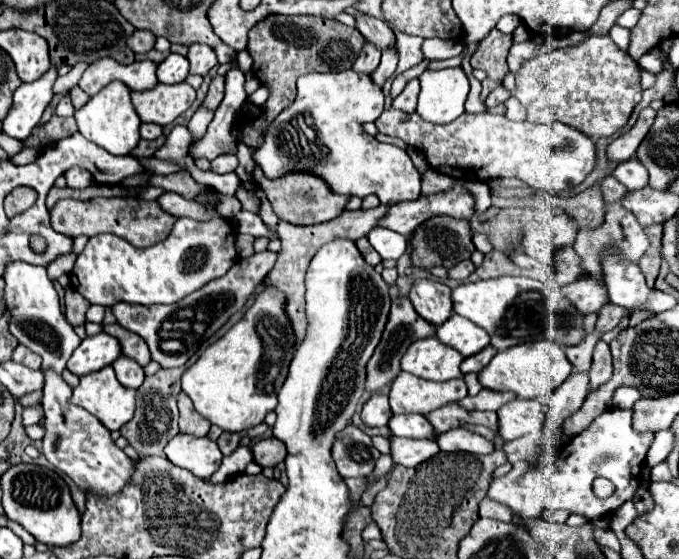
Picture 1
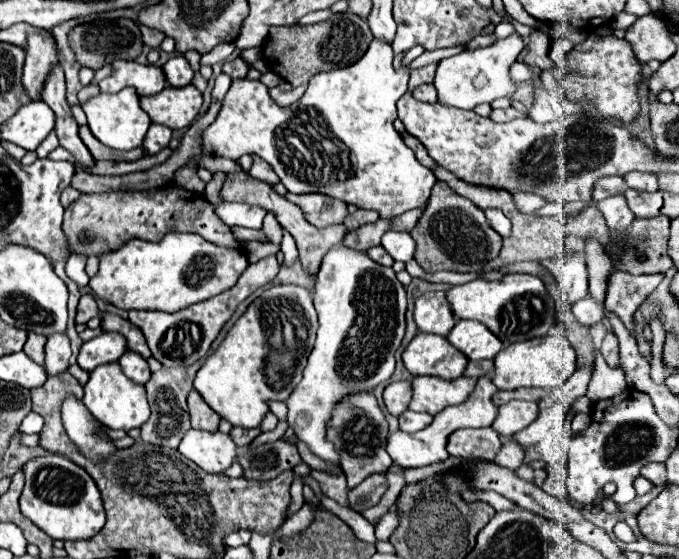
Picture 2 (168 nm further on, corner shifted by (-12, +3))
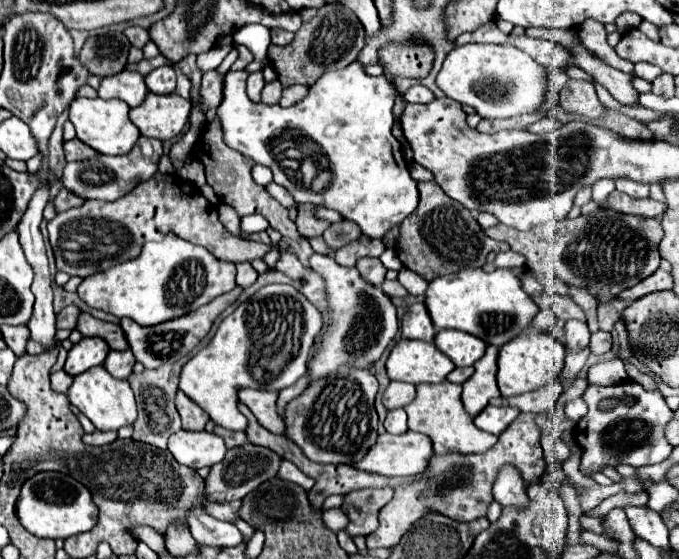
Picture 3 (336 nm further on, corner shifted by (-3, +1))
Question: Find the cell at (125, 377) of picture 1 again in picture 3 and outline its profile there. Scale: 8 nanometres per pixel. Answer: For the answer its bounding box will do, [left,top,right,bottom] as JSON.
[103,350,135,380]

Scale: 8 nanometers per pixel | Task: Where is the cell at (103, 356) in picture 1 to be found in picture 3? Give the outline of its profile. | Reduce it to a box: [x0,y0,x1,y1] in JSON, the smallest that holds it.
[65,338,109,376]

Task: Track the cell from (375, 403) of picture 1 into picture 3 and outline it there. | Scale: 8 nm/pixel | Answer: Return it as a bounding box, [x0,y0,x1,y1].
[383,382,415,410]

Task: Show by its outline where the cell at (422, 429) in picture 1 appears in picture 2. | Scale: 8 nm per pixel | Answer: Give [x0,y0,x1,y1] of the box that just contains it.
[400,410,432,432]

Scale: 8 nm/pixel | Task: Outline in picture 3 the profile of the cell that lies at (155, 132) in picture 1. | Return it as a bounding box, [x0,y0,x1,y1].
[61,136,163,200]

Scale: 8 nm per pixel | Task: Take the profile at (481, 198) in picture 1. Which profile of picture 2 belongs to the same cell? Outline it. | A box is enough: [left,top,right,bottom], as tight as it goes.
[484,210,510,238]

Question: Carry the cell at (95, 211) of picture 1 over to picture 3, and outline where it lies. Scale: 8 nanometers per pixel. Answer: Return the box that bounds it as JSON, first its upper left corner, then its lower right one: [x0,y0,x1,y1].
[47,172,271,278]

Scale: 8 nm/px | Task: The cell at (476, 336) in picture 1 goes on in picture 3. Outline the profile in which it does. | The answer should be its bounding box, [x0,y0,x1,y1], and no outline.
[435,330,487,366]

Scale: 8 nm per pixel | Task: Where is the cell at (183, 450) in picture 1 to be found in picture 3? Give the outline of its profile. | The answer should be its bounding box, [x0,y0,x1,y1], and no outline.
[169,430,225,470]

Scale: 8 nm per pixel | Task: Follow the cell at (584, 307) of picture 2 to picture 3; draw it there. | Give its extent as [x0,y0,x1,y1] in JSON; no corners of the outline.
[565,320,589,348]

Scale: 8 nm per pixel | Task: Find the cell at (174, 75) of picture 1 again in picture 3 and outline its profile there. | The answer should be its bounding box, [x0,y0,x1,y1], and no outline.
[145,66,177,94]

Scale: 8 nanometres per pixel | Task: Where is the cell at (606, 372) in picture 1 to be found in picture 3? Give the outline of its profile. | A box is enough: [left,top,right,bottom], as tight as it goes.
[589,330,611,356]

